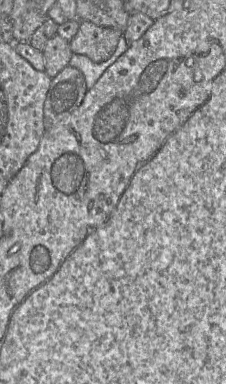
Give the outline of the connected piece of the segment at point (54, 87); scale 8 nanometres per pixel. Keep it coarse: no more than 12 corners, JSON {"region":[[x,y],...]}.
{"region":[[70,65],[52,78],[43,109],[45,130],[77,109],[87,91]]}

